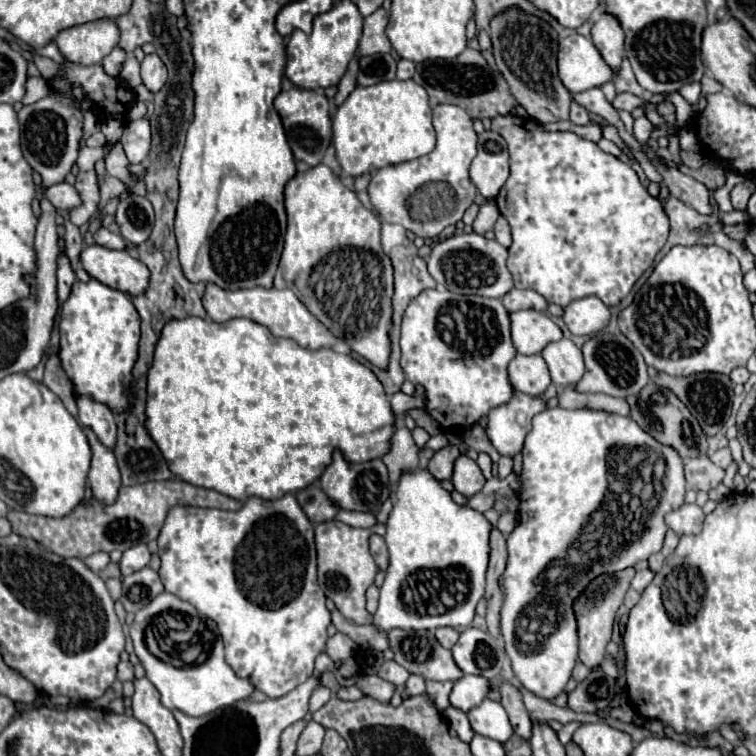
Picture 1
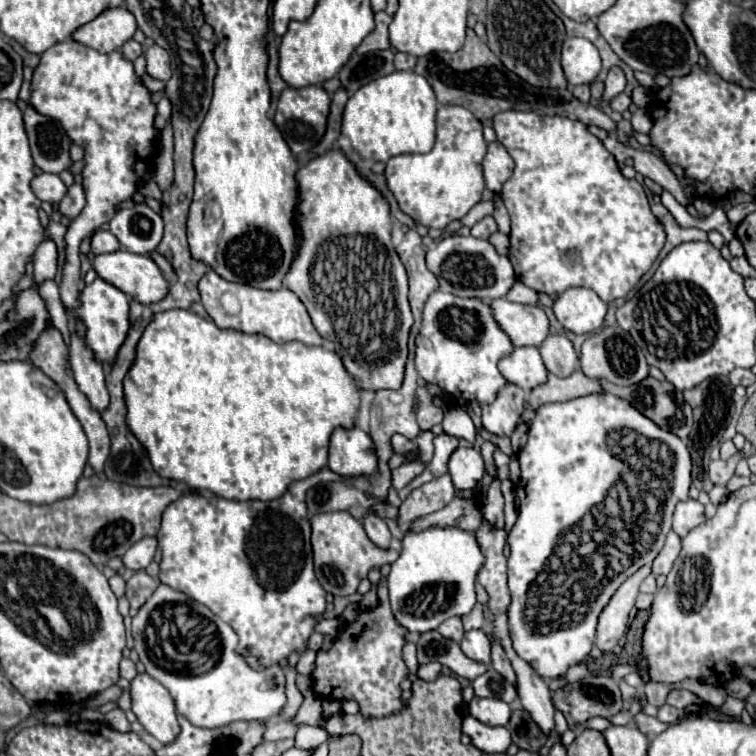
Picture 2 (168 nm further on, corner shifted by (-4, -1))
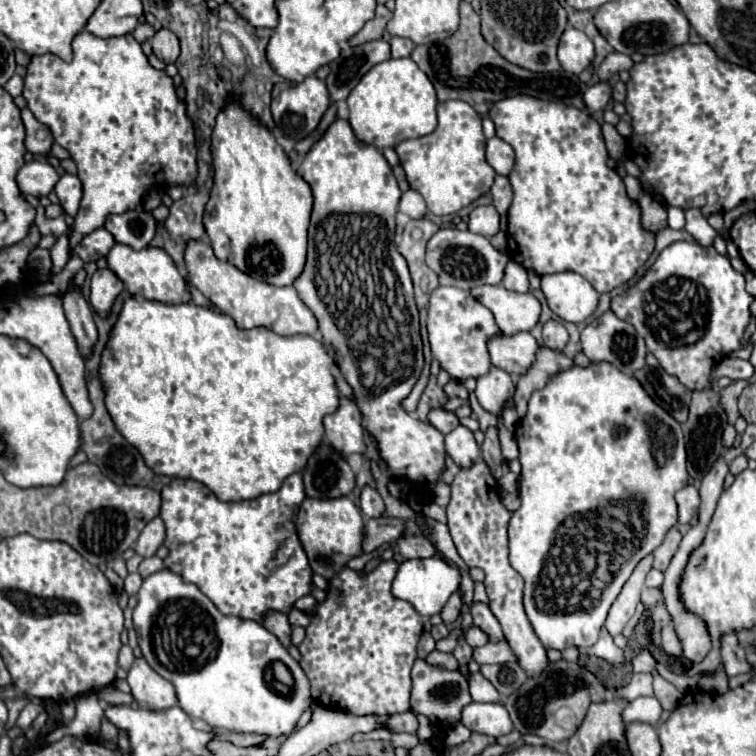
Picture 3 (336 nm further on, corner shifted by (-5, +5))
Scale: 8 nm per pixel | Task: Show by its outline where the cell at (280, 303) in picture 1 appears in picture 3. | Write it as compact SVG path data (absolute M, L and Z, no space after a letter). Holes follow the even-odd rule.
M204 240L188 242L184 250L184 262L188 270L188 280L196 286L220 312L232 316L238 328L256 328L268 326L276 334L292 336L292 334L314 334L318 330L318 322L314 314L304 306L298 298L294 286L278 288L256 280L244 272L240 272L230 262L222 262L214 256L214 250Z

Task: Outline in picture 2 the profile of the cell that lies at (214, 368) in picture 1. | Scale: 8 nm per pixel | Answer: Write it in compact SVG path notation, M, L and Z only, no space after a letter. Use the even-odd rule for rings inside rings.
M167 310L153 316L151 324L145 328L139 344L137 358L125 376L125 400L127 400L127 424L131 432L139 438L139 442L147 448L149 460L159 476L171 478L177 482L185 482L193 490L207 490L215 496L227 500L275 500L287 492L287 488L303 478L317 474L327 464L327 450L331 432L335 428L351 430L359 420L359 384L357 380L343 368L341 358L335 352L325 350L323 346L311 348L301 342L285 342L277 344L263 334L245 334L239 330L221 330L215 326L211 318L201 318L191 310Z

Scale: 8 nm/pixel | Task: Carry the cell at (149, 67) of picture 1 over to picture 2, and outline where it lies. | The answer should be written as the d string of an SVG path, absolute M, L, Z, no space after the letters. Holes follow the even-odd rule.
M157 44L145 50L145 58L147 58L147 74L151 78L157 78L161 82L167 82L171 78L171 68L169 68L169 54L159 48Z

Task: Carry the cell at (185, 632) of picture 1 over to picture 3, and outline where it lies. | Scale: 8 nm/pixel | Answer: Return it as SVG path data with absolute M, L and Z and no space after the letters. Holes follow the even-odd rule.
M160 570L152 576L148 576L144 582L142 582L142 588L138 592L138 604L134 608L134 630L138 634L138 646L144 654L144 658L148 660L148 664L166 680L170 680L176 688L176 696L178 696L178 702L180 702L180 708L192 716L192 718L200 718L204 720L206 724L210 724L214 730L230 730L230 732L238 732L238 734L264 734L268 738L278 738L278 736L290 736L294 730L296 730L296 722L300 720L300 716L310 708L312 704L312 698L310 698L310 682L304 674L304 670L300 668L300 664L288 654L288 650L280 644L280 640L268 632L260 622L256 620L244 620L244 618L236 618L236 616L226 616L222 614L202 592L196 584L192 582L186 582L182 580L178 574L170 572L170 570ZM274 664L284 664L282 672L278 674Z

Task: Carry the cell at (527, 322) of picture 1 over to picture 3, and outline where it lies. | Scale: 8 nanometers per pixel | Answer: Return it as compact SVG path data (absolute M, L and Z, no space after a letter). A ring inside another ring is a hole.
M476 286L470 294L484 304L496 318L496 324L502 334L512 336L522 330L532 330L540 318L540 302L530 294L518 294L498 286Z

